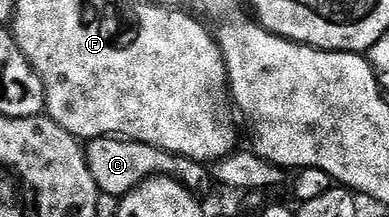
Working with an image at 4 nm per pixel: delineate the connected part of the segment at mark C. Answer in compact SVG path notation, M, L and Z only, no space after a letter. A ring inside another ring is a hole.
M93 137L87 142L88 166L90 175L94 175L94 183L101 194L108 193L115 199L123 199L133 189L161 175L179 179L183 184L192 187L199 179L200 173L197 162L189 161L187 157L177 157L164 149L155 149L141 141L126 141L119 137Z

